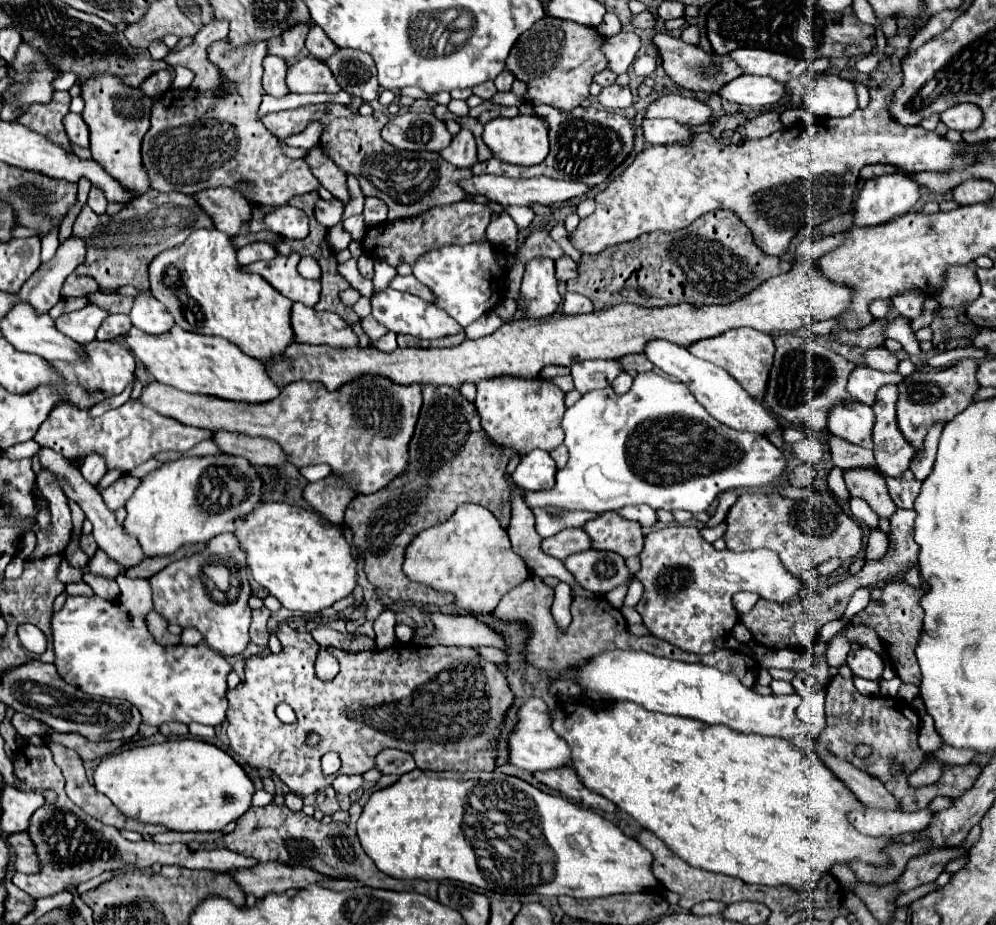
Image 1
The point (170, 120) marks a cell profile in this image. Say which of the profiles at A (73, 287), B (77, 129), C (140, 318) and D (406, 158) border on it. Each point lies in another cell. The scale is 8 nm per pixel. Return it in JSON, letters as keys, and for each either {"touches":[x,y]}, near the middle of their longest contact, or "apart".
{"A":"apart","B":"apart","C":"apart","D":{"touches":[269,130]}}

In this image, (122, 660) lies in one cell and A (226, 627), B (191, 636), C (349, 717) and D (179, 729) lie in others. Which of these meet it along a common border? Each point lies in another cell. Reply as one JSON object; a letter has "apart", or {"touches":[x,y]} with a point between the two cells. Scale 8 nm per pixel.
{"A":{"touches":[213,649]},"B":{"touches":[190,645]},"C":{"touches":[227,704]},"D":{"touches":[174,721]}}

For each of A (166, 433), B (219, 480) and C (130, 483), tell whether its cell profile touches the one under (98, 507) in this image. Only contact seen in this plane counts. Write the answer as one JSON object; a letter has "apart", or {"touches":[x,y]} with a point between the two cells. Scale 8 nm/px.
{"A":{"touches":[58,452]},"B":{"touches":[135,538]},"C":{"touches":[105,503]}}

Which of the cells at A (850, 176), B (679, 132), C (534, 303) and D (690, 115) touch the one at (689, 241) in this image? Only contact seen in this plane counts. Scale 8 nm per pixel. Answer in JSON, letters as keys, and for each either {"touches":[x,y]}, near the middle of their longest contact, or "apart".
{"A":{"touches":[674,230]},"B":"apart","C":{"touches":[554,270]},"D":"apart"}

